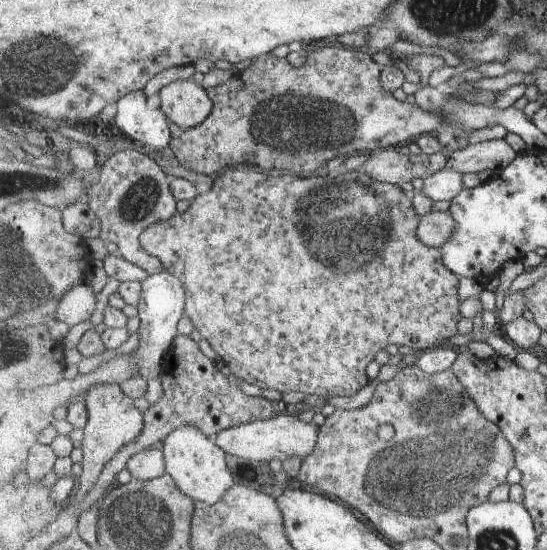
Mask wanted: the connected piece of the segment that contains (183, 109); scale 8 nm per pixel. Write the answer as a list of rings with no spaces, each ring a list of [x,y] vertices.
[[[193,78],[171,82],[159,94],[165,115],[185,131],[204,124],[214,110],[208,90]]]

